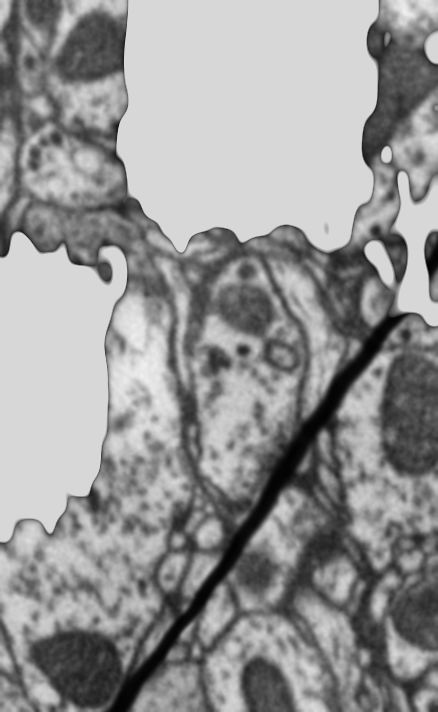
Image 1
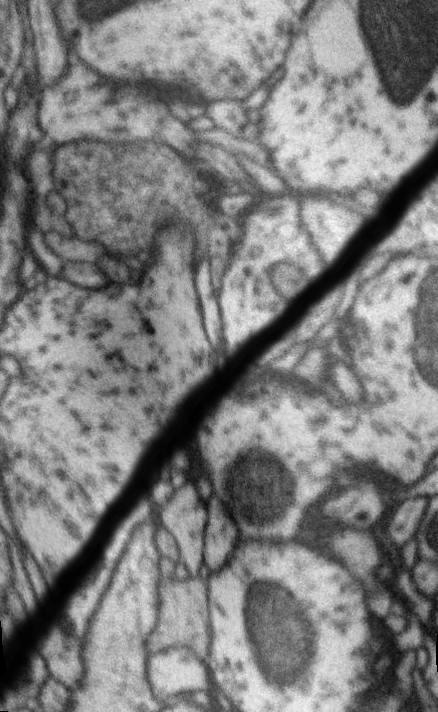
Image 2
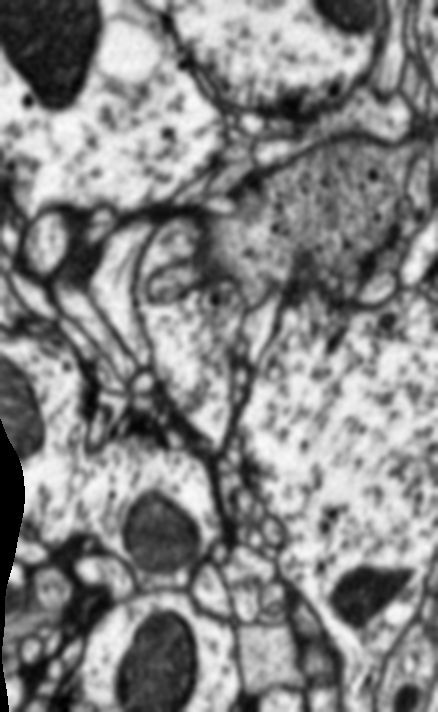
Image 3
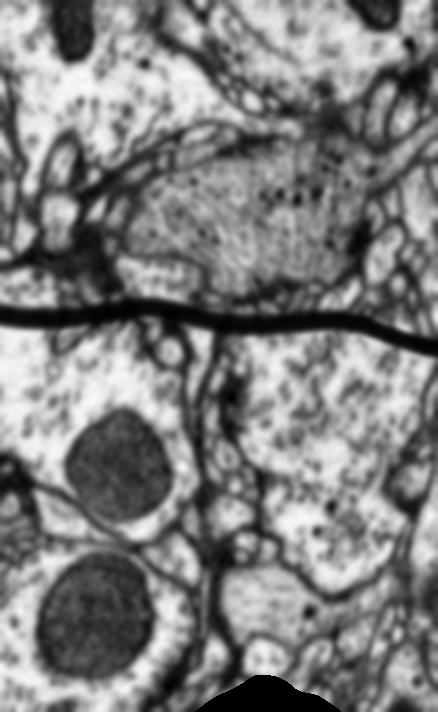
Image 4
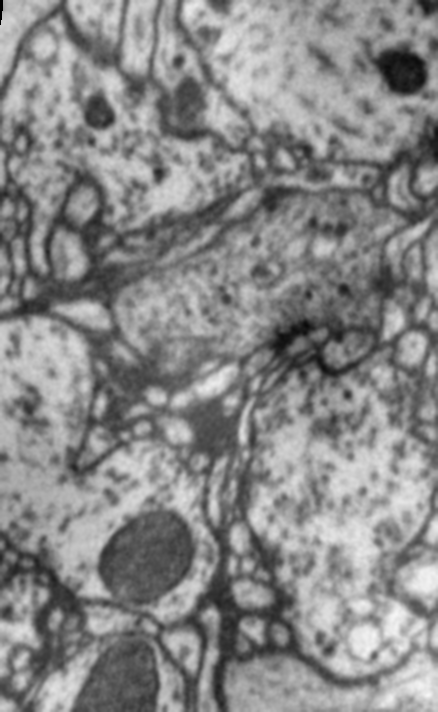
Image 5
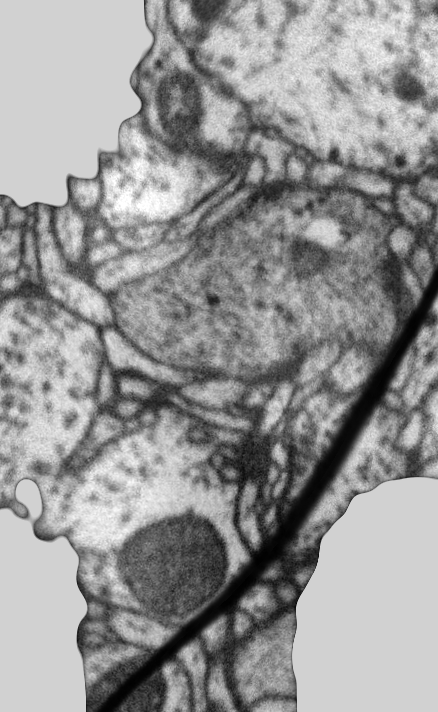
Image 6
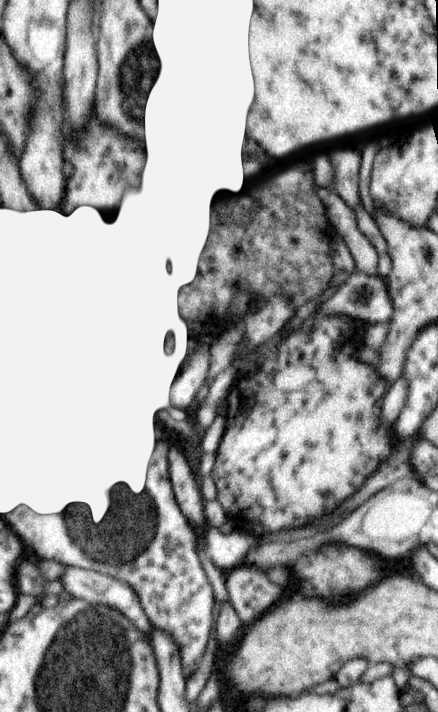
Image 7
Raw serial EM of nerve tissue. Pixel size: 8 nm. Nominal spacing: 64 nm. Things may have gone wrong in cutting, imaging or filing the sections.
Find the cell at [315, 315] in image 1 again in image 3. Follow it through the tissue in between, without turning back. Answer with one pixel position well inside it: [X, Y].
[113, 284]

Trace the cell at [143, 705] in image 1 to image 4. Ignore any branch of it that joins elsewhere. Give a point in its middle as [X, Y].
[272, 600]

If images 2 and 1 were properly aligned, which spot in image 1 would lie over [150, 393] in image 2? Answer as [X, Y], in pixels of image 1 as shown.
[110, 460]

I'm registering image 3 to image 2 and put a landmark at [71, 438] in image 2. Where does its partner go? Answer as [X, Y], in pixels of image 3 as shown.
[382, 457]

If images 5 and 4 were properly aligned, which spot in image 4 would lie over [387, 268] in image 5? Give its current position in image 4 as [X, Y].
[364, 221]

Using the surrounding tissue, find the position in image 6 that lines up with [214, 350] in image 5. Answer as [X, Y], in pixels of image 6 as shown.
[231, 355]

